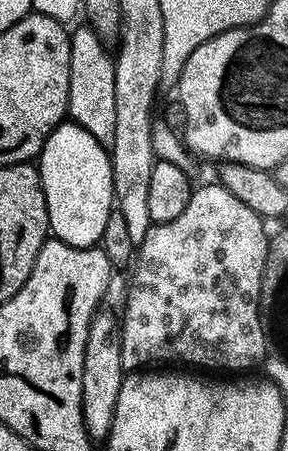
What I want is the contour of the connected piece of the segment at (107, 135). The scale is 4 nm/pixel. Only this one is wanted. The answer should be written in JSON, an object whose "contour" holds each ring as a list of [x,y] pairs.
{"contour":[[[88,24],[70,34],[69,100],[67,117],[84,128],[107,150],[113,149],[116,136],[115,61]]]}

